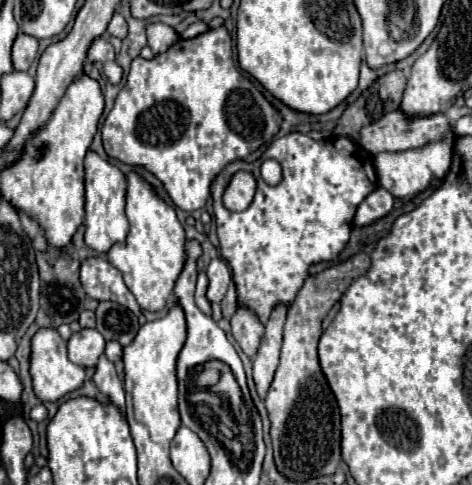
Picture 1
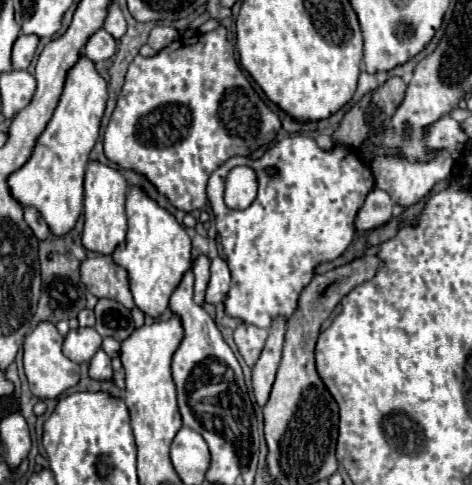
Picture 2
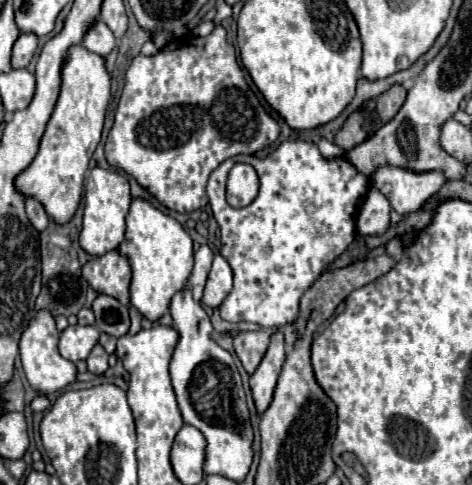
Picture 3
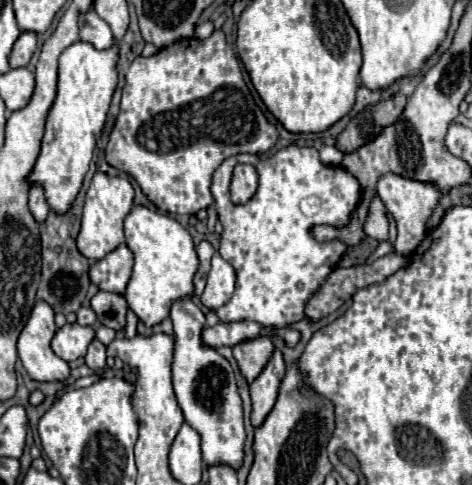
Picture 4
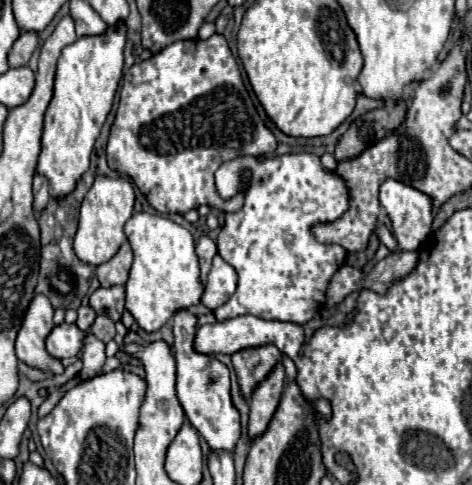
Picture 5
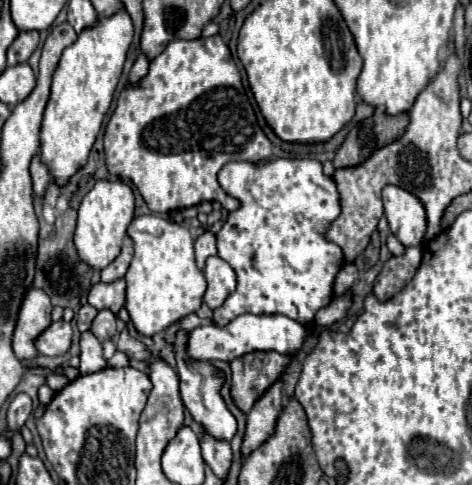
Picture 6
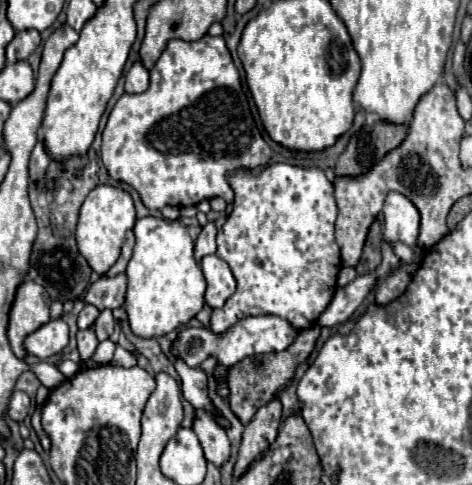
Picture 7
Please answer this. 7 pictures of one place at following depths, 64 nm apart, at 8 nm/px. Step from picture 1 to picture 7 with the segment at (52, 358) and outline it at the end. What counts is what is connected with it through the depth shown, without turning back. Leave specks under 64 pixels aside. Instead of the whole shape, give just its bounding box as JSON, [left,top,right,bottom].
[8,280,50,358]

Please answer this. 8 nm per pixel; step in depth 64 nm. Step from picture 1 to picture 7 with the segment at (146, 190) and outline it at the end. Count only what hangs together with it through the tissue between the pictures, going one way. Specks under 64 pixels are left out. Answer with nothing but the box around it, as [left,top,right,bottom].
[124,216,206,338]

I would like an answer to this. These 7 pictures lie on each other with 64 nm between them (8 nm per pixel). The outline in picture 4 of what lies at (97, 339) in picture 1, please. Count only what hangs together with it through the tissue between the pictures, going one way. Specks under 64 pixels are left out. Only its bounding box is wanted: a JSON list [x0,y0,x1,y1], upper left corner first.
[52,324,94,362]

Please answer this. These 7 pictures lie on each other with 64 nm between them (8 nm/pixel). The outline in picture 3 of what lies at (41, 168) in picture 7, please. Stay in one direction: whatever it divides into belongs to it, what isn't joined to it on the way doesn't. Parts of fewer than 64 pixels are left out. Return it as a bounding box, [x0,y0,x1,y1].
[26,200,50,232]

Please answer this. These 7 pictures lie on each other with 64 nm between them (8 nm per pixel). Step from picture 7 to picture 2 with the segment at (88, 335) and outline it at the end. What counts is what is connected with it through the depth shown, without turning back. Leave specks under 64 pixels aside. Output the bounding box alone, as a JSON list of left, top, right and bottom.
[90,350,114,382]

